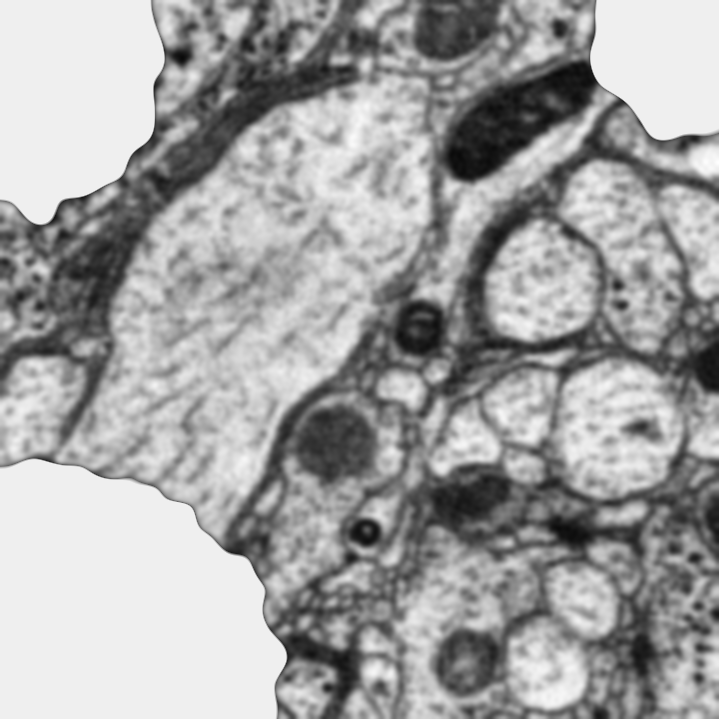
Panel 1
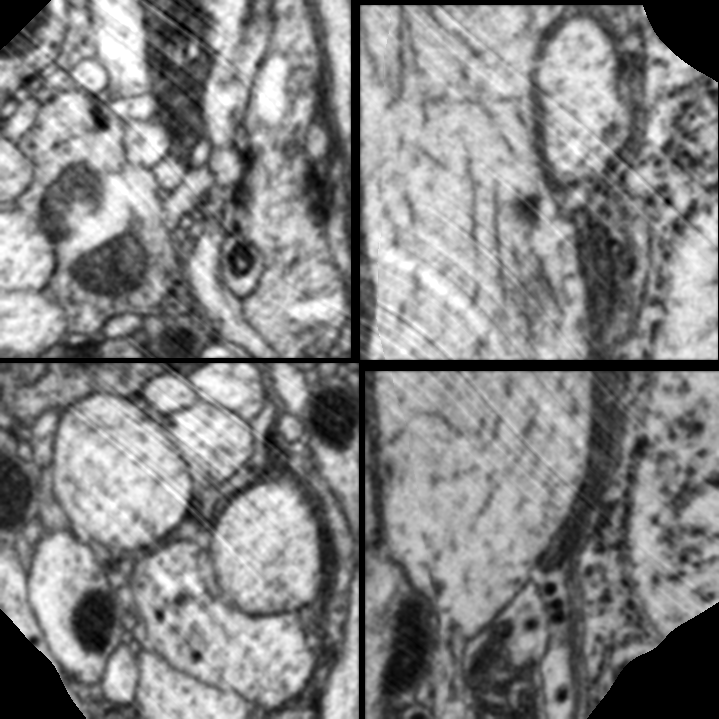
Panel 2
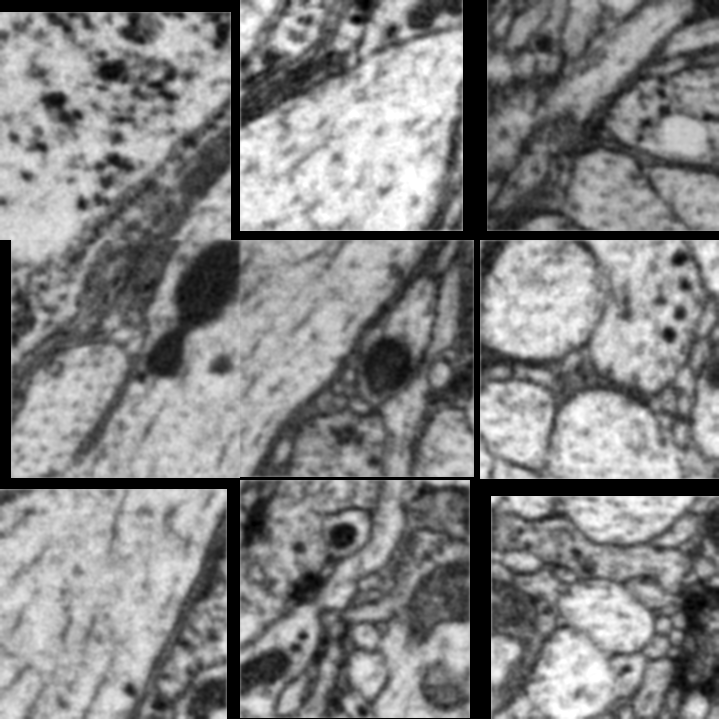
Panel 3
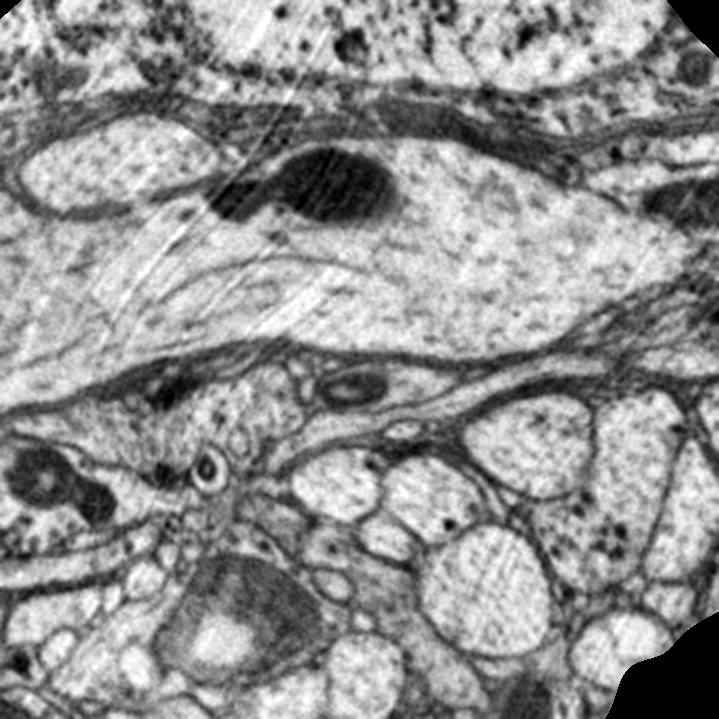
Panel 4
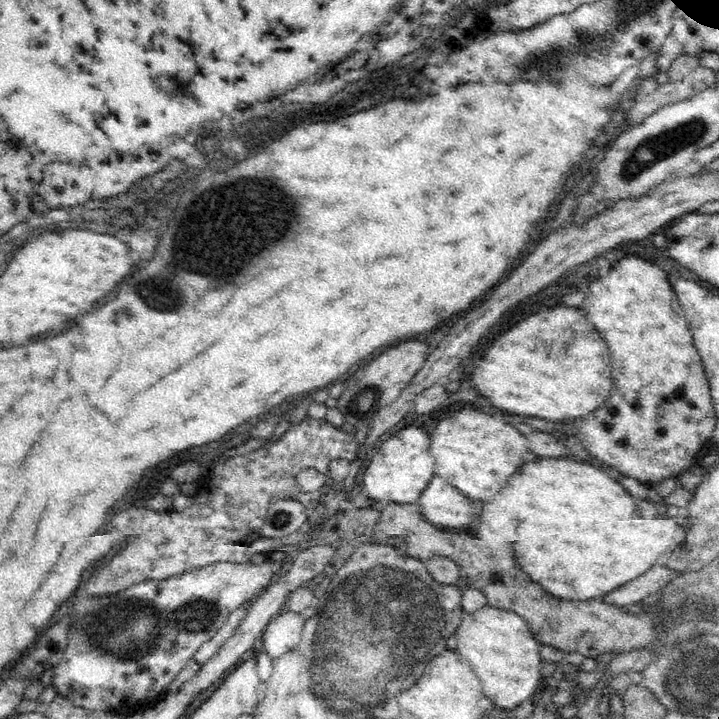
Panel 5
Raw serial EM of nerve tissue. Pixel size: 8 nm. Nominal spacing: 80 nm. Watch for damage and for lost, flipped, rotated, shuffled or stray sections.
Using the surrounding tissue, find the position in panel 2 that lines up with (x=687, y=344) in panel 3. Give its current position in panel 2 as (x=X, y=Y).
(x=139, y=612)

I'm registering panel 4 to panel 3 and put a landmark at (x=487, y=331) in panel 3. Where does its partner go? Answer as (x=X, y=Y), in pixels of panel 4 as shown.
(x=474, y=430)

